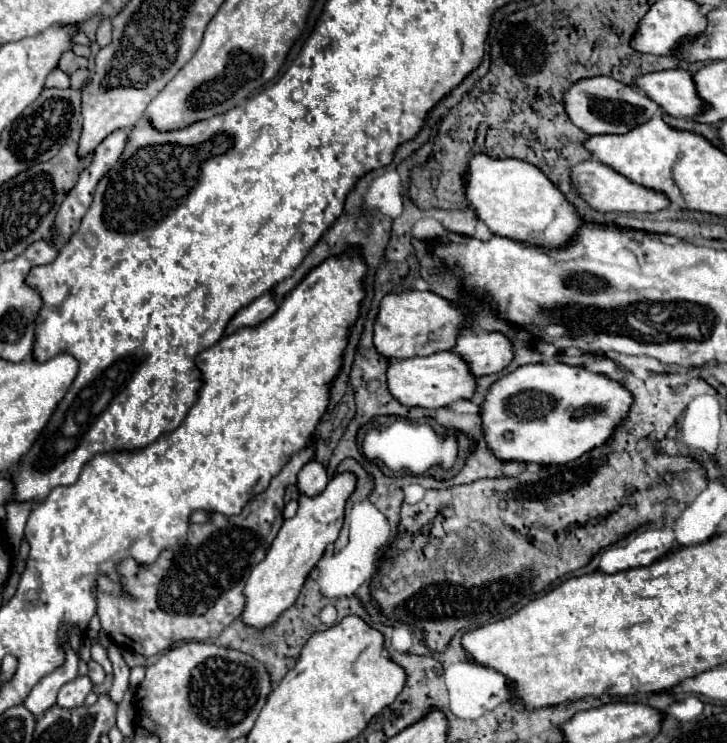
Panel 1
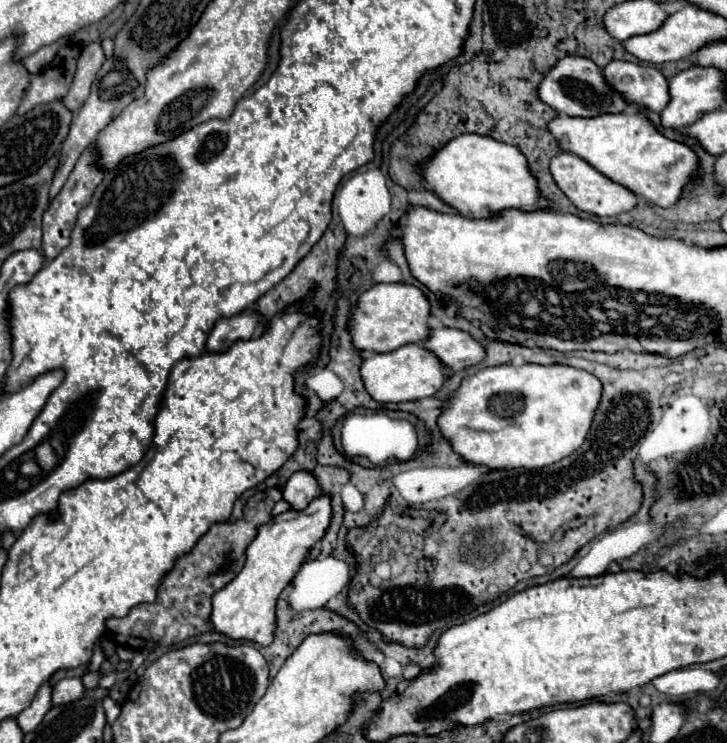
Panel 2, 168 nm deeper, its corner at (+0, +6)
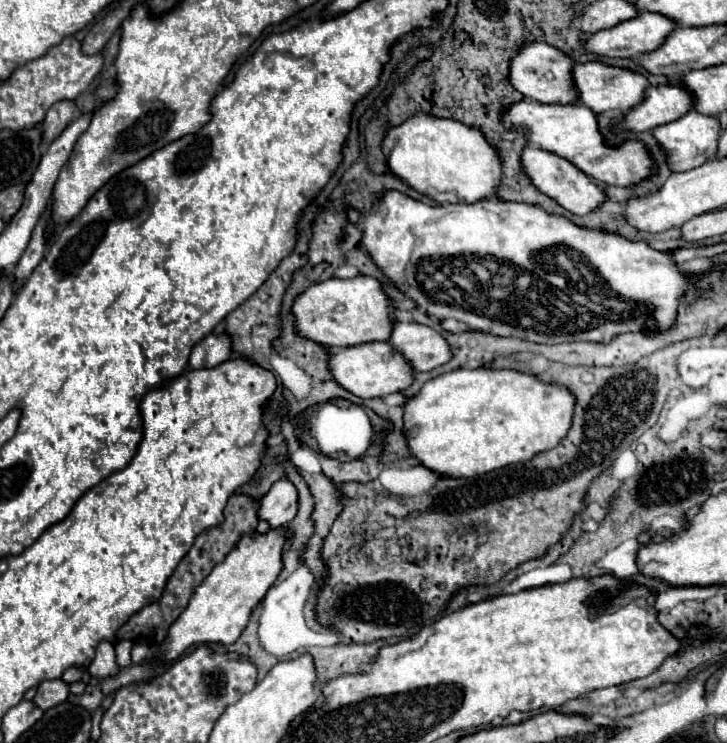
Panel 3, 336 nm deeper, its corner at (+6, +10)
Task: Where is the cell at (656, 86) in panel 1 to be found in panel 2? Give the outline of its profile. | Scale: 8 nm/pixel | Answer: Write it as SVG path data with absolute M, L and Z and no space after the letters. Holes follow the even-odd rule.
M611 60L603 68L607 84L619 92L629 104L661 112L669 102L669 86L665 76L651 66Z

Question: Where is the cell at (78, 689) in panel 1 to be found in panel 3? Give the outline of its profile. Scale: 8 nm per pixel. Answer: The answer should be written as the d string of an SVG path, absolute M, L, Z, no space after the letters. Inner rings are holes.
M55 678L55 680L41 682L33 700L41 710L49 710L49 708L65 702L67 696L69 696L69 684L65 684L61 678Z

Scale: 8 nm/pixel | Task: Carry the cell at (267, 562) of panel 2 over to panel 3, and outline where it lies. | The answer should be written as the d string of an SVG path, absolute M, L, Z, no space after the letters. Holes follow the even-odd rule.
M269 528L265 534L253 532L243 534L235 548L225 556L217 568L197 586L185 612L169 628L169 636L161 646L157 646L157 656L161 660L175 660L193 644L233 644L245 630L251 610L265 598L267 590L277 580L283 570L283 546L287 542L287 528Z

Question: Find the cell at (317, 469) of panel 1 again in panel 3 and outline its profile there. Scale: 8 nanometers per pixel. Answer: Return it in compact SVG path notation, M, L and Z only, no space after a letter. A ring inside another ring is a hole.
M281 478L263 496L259 506L259 518L267 520L271 528L285 526L295 518L297 502L299 502L297 488L287 478Z

